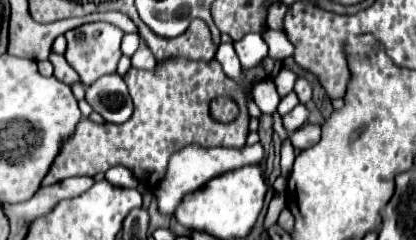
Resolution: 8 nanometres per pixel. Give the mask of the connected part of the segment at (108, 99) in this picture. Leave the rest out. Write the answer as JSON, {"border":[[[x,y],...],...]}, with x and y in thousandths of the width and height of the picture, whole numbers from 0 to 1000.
{"border":[[[286,308],[243,317],[204,358],[204,417],[238,475],[320,475],[320,425]]]}

